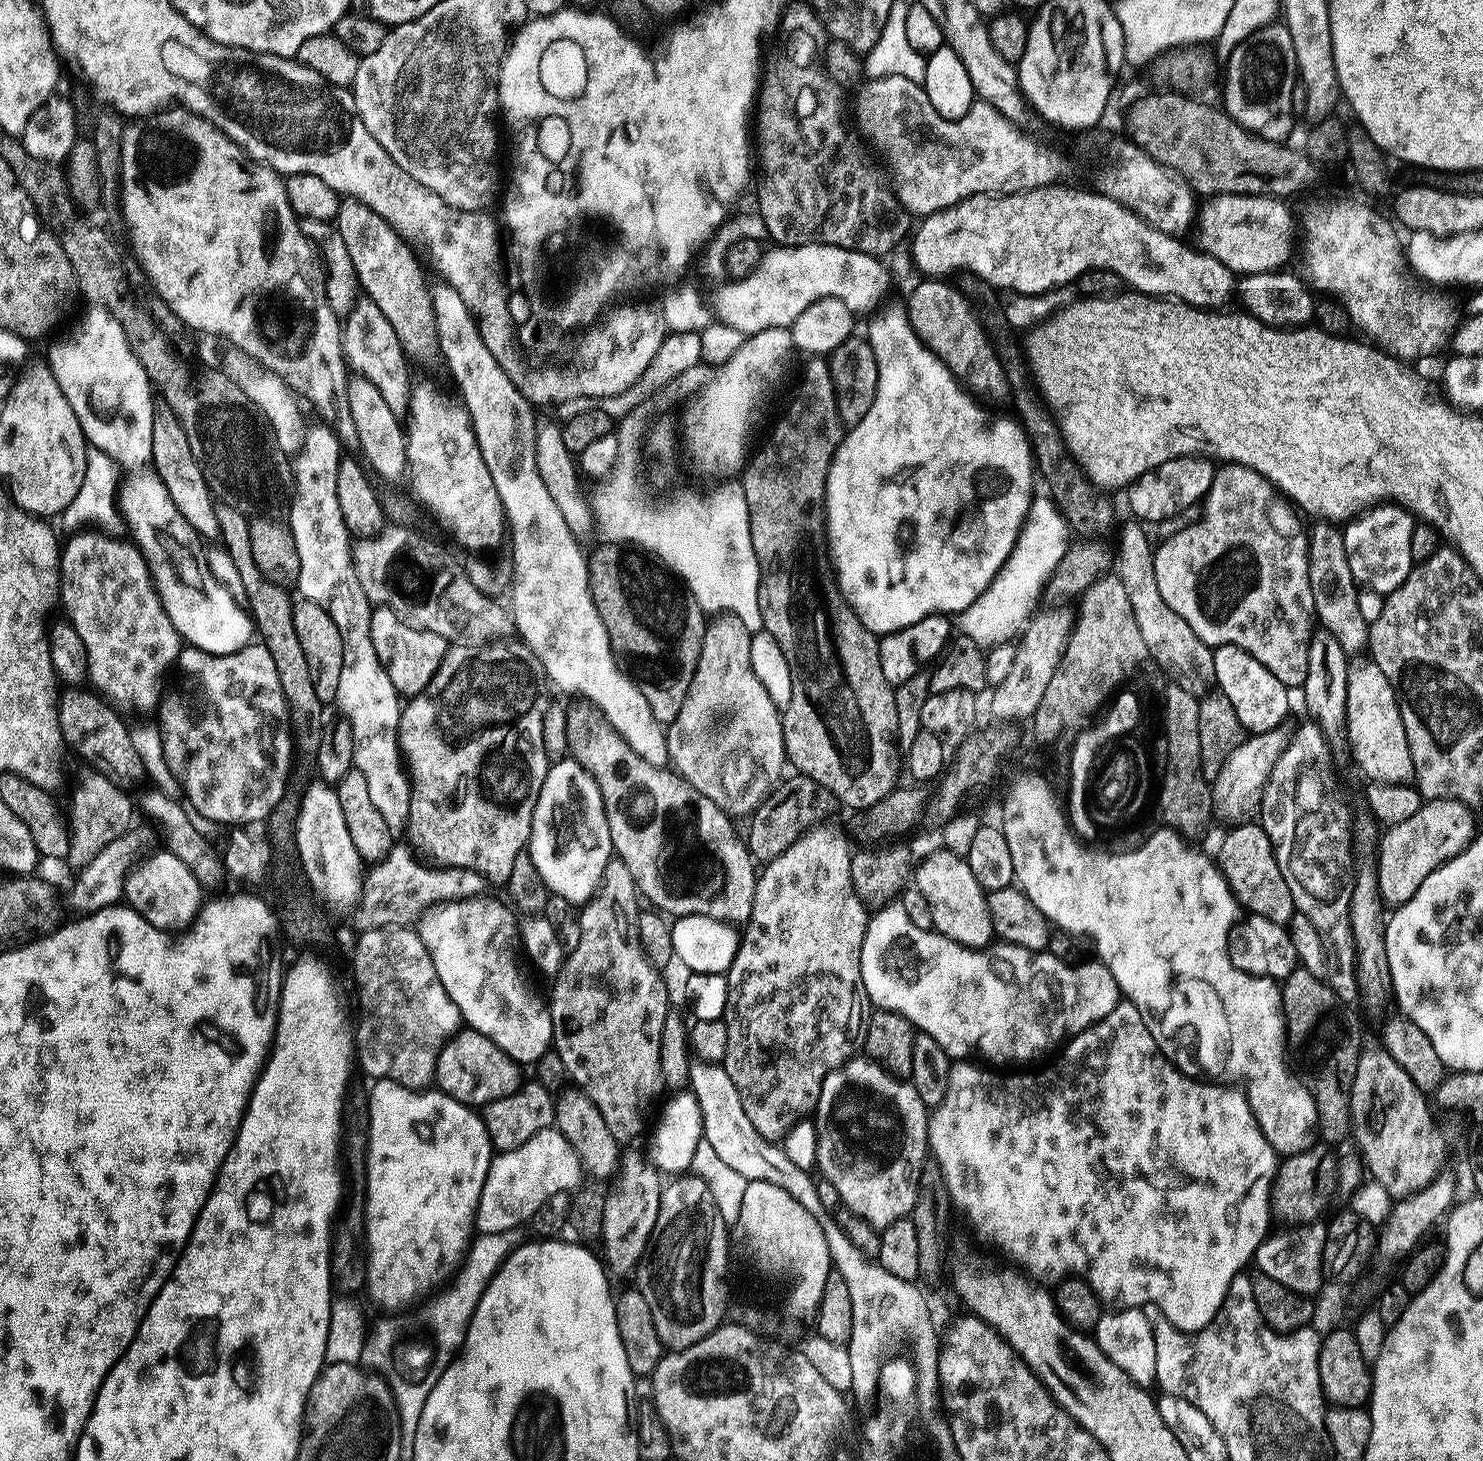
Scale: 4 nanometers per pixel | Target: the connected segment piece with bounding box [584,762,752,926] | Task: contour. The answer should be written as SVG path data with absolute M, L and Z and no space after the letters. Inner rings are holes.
M645 762L644 768L640 768L640 764L636 764L636 768L632 768L632 764L628 764L628 768L616 768L616 765L596 764L596 768L592 768L592 764L587 764L584 768L598 782L615 855L626 862L626 870L630 870L634 878L637 893L647 903L649 900L653 909L672 918L712 916L714 912L715 919L729 926L743 925L751 920L752 897L748 894L743 896L740 892L732 896L732 864L716 845L736 836L732 829L733 821L726 815L725 809L714 806L709 795L698 792L671 767L650 766L650 762Z

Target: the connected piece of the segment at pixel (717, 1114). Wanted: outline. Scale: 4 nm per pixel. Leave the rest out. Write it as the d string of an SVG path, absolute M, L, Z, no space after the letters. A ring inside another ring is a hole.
M700 1062L689 1067L688 1084L692 1095L699 1102L703 1137L717 1151L718 1158L721 1158L722 1162L727 1163L729 1167L733 1167L747 1180L768 1181L771 1185L786 1190L809 1215L819 1222L823 1236L826 1238L828 1256L833 1265L844 1266L844 1270L850 1272L852 1262L856 1260L854 1256L856 1256L857 1248L845 1234L843 1225L838 1220L830 1218L831 1213L821 1202L817 1192L817 1183L811 1180L808 1176L810 1174L805 1169L796 1167L777 1143L762 1138L754 1130L750 1118L746 1117L742 1107L741 1096L728 1074L716 1076L716 1080L696 1080L696 1072L700 1072Z

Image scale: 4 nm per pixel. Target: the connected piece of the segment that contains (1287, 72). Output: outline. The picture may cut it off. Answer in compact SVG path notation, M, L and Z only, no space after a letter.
M1273 22L1262 25L1260 29L1248 33L1241 44L1237 45L1226 61L1226 68L1266 68L1266 70L1276 70L1278 74L1284 74L1282 88L1278 88L1276 98L1272 98L1266 106L1266 110L1254 110L1248 114L1244 121L1246 122L1246 131L1252 132L1256 136L1269 142L1287 141L1293 125L1292 118L1292 95L1298 92L1298 73L1296 71L1296 59L1294 58L1294 42L1290 42L1290 30L1287 24L1283 22Z

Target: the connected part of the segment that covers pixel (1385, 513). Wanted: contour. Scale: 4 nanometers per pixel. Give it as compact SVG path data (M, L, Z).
M1380 502L1343 525L1350 574L1354 574L1357 585L1373 588L1379 594L1387 594L1400 587L1414 567L1412 523L1414 517L1407 508L1395 502Z

